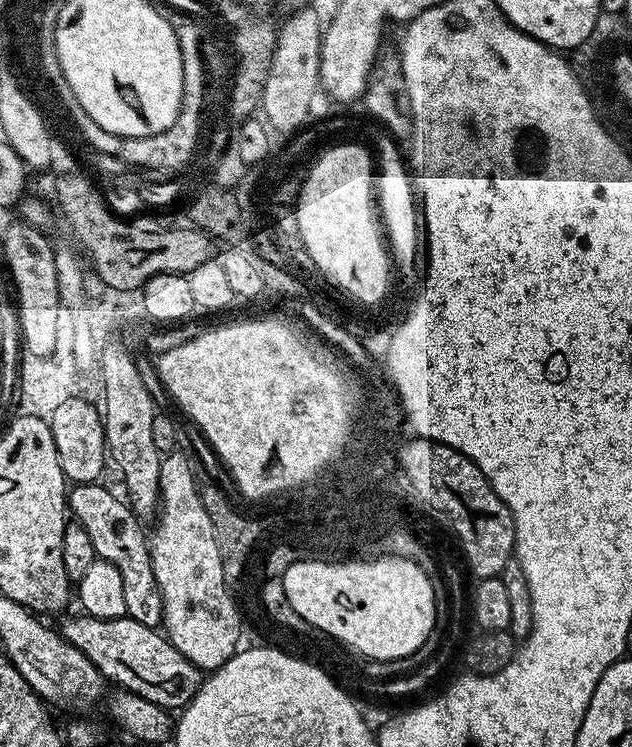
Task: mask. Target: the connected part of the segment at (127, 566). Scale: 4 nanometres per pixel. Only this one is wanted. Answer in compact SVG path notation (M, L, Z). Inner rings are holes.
M103 483L72 484L68 492L68 507L71 519L90 534L90 542L94 542L94 550L99 559L118 566L118 574L122 574L122 598L126 598L126 614L134 622L142 622L146 626L159 629L164 619L164 607L162 606L162 594L158 582L154 578L154 566L152 565L152 550L146 528L142 525L141 517L132 513L127 499L116 496L111 487L103 488Z

